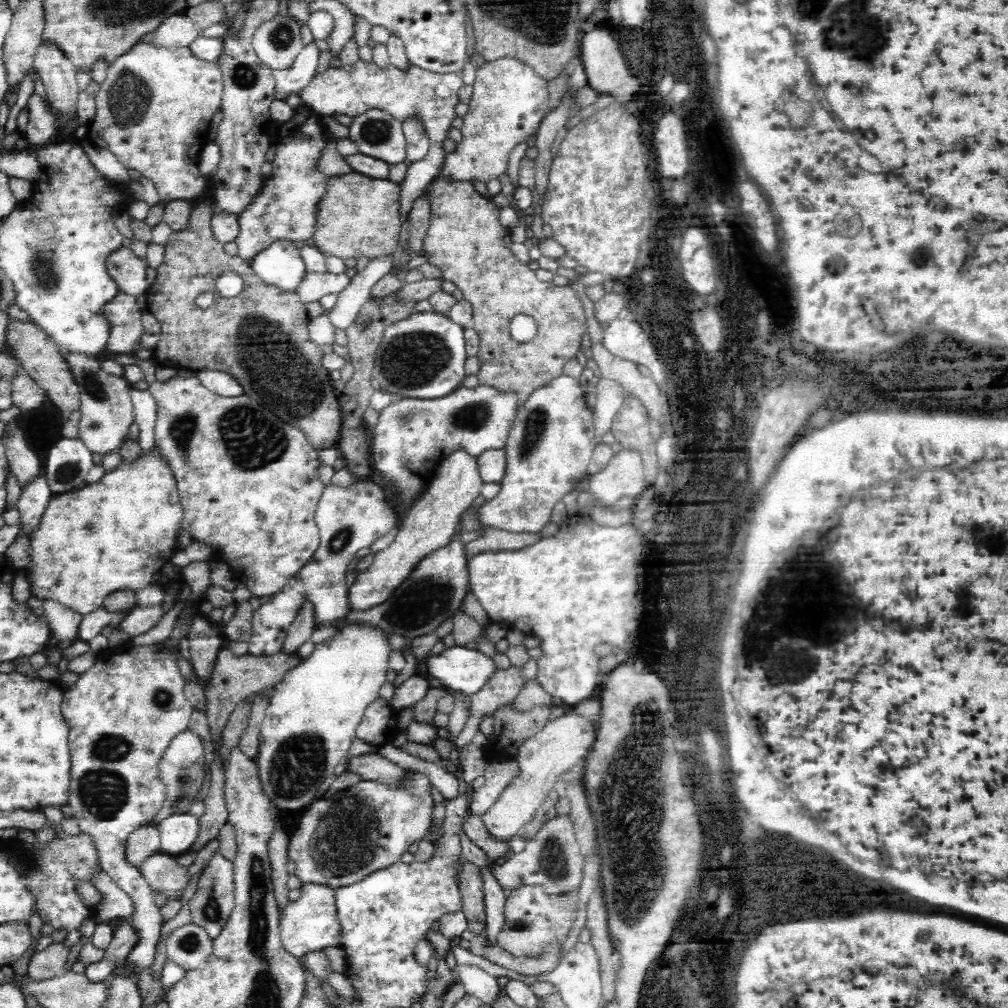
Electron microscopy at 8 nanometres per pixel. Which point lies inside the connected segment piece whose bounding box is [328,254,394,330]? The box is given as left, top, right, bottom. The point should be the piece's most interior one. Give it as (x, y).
(351, 298)

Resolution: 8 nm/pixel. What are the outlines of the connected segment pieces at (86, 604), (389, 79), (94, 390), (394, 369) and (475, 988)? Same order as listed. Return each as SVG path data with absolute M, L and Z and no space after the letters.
M156 448L150 456L141 452L129 465L121 461L117 468L84 488L53 495L36 530L29 534L30 563L25 569L31 596L43 603L45 600L58 602L84 617L101 608L103 600L112 592L146 588L180 555L176 536L183 514L176 479Z
M357 59L351 67L330 66L323 73L315 74L301 92L304 105L310 105L315 112L323 116L343 115L344 118L354 118L368 110L386 111L392 118L401 123L408 120L418 122L425 129L430 148L426 158L408 166L406 178L399 184L401 208L399 209L400 223L409 216L418 196L429 186L447 164L447 154L442 143L449 139L449 129L455 126L454 107L459 103L458 89L463 84L463 77L459 73L436 73L428 69L418 68L407 62L407 67L396 67L389 63L384 70L378 68L374 62L366 64Z
M65 353L64 357L80 391L82 417L78 424L77 438L92 454L104 456L119 449L128 438L129 426L135 422L135 410L129 395L130 383L124 377L104 372L95 357L69 353Z
M430 310L409 314L408 318L385 328L383 339L376 350L372 378L380 388L386 389L397 399L442 399L443 396L450 395L466 378L465 360L468 353L463 330L462 325L444 313Z
M456 964L452 971L456 979L461 980L465 992L476 996L484 1004L492 1007L496 998L500 996L500 986L496 977L486 973L478 965Z

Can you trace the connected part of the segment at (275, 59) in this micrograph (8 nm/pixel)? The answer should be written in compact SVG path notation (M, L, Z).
M279 14L258 26L251 43L258 58L274 72L290 68L304 46L300 25Z

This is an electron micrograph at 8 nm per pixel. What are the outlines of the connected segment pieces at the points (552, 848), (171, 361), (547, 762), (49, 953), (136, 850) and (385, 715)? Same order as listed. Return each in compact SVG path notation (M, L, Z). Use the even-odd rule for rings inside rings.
M556 815L554 819L547 820L539 828L539 831L525 842L522 852L513 854L502 865L498 865L464 834L463 828L460 826L461 854L467 860L474 861L480 870L484 866L489 866L498 884L504 888L514 890L523 884L540 884L541 890L546 895L574 894L574 892L578 892L580 887L582 867L585 860L580 852L573 828L574 823L572 823L569 815Z
M204 198L193 202L193 210L186 228L179 231L173 231L168 241L163 244L165 248L164 262L156 269L156 282L150 285L145 292L147 311L156 318L161 328L159 341L153 348L157 364L159 366L164 366L164 368L170 366L170 368L176 368L177 370L190 369L198 371L200 369L208 369L230 374L235 378L235 381L242 386L243 394L251 397L251 399L260 404L260 406L268 409L268 411L273 413L278 419L288 424L292 423L294 427L298 427L307 436L314 450L322 452L322 450L326 450L328 447L336 446L343 424L341 409L339 408L338 402L340 398L336 398L335 389L332 384L333 382L329 379L329 370L322 365L322 356L326 353L325 349L318 347L318 345L310 341L310 337L308 337L308 324L310 318L307 315L305 304L302 303L296 292L294 292L294 294L289 294L289 292L277 290L276 287L269 287L256 276L249 264L241 260L238 255L228 255L224 251L224 244L218 242L213 235L213 230L211 229L212 216L214 216L214 213L213 202L211 202L211 200ZM228 271L234 271L237 275L242 277L244 280L243 289L237 296L230 298L220 297L218 296L218 291L216 291L215 282L219 276ZM202 292L211 292L213 294L213 303L206 309L201 309L195 303L196 297L198 294L202 294Z
M567 709L562 716L548 721L540 732L523 742L516 754L518 759L515 760L518 762L518 776L512 778L494 804L481 814L486 830L496 840L509 841L518 829L532 820L545 794L557 782L557 777L571 770L574 764L588 754L595 739L596 726L595 721L587 720L587 717L573 709Z
M56 942L48 945L43 951L34 953L30 959L27 973L30 979L41 981L54 978L67 971L72 960L72 947L64 942Z
M153 822L136 828L128 837L127 844L123 848L123 858L131 864L139 866L151 854L160 852L159 830Z
M378 697L365 710L360 724L356 727L356 738L380 748L388 745L399 734L398 712L386 699Z

